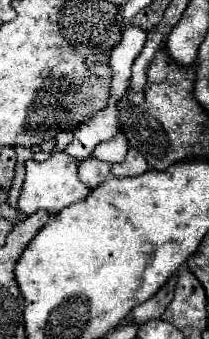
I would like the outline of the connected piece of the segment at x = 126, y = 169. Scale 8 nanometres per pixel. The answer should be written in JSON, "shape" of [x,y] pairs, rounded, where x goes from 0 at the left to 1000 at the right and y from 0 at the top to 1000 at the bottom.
{"shape":[[[617,437],[598,478],[531,490],[531,513],[560,519],[560,525],[665,519],[665,513],[694,513],[694,507],[703,507],[703,478],[684,472],[684,460],[665,460],[665,448],[646,448],[646,437]]]}

